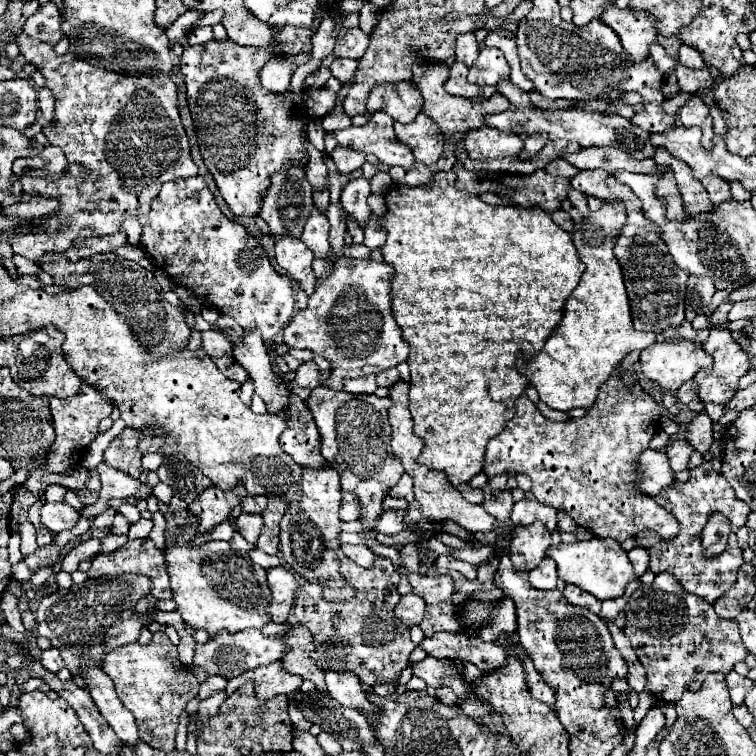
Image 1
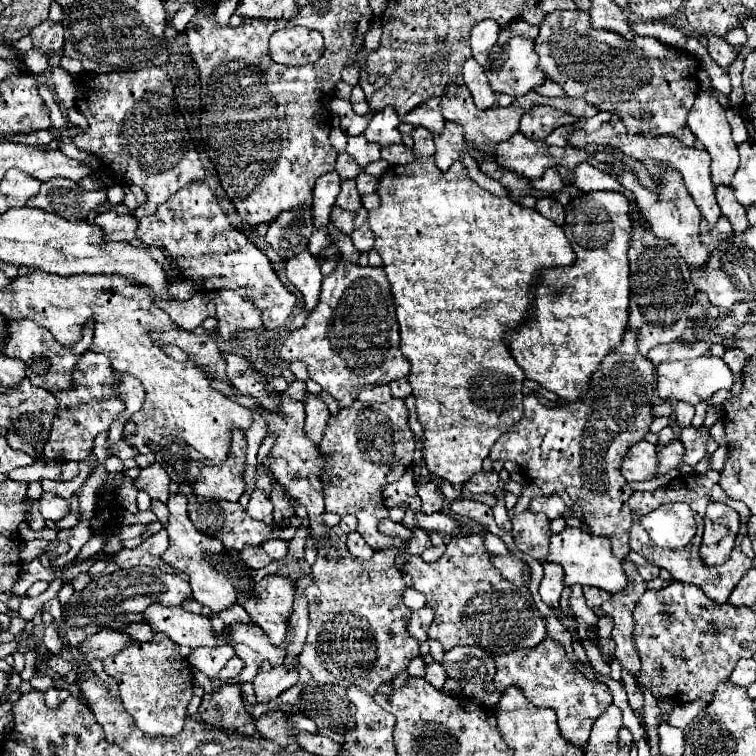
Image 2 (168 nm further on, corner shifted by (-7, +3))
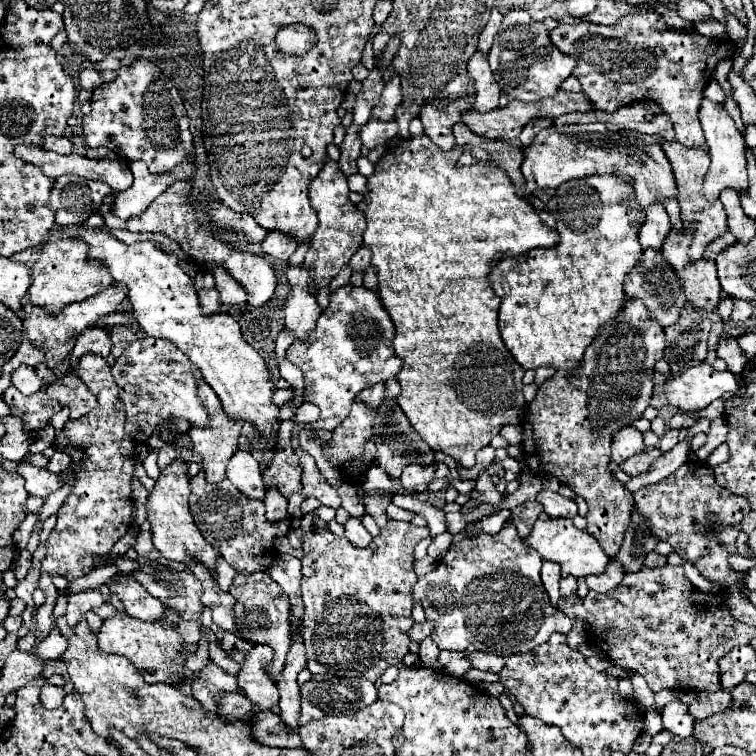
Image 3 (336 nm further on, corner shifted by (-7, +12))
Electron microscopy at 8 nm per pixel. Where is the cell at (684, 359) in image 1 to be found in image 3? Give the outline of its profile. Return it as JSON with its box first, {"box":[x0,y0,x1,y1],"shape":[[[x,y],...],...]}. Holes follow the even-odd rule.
{"box":[665,362,737,412],"shape":[[[705,362],[699,366],[689,366],[677,378],[667,378],[665,384],[665,396],[669,404],[691,412],[699,412],[713,400],[737,390],[737,378],[731,372],[715,372],[713,366]]]}

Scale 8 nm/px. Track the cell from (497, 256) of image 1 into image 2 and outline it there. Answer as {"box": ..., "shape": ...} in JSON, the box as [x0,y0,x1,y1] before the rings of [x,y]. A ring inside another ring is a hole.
{"box":[369,127,575,483],"shape":[[[415,127],[413,131],[413,139],[415,139],[415,153],[417,159],[409,165],[397,165],[397,167],[389,167],[385,171],[385,175],[379,179],[379,197],[381,197],[381,207],[369,211],[369,227],[375,233],[375,251],[381,255],[383,265],[385,265],[385,273],[389,277],[391,283],[391,293],[393,293],[393,301],[397,305],[397,321],[399,321],[399,329],[401,329],[401,351],[403,355],[409,359],[411,363],[411,373],[409,373],[409,383],[413,387],[415,393],[415,409],[417,409],[417,417],[419,423],[423,427],[425,433],[425,447],[423,447],[423,459],[427,469],[431,471],[431,475],[441,477],[449,483],[465,483],[469,481],[475,473],[481,471],[483,459],[487,457],[489,449],[493,447],[493,443],[511,429],[511,425],[519,423],[519,419],[523,417],[523,369],[517,365],[517,361],[511,357],[511,351],[507,347],[505,335],[519,329],[519,325],[525,323],[527,317],[531,317],[531,309],[535,303],[535,289],[541,281],[541,275],[547,269],[557,269],[557,267],[571,267],[575,263],[575,253],[571,249],[569,239],[565,237],[563,229],[559,225],[555,225],[551,219],[543,217],[537,209],[525,209],[519,203],[515,203],[509,197],[495,197],[489,191],[481,189],[475,181],[469,179],[467,169],[455,161],[445,173],[433,163],[433,141],[429,131],[425,131],[423,127]]]}

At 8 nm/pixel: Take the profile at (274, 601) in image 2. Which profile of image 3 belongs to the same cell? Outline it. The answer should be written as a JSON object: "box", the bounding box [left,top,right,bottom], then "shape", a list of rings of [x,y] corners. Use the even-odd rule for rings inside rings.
{"box":[229,572,291,682],"shape":[[[239,572],[235,580],[229,586],[231,596],[235,598],[235,628],[241,638],[251,640],[253,644],[267,644],[273,648],[273,658],[267,664],[267,672],[273,682],[279,682],[285,658],[291,646],[291,624],[289,624],[289,600],[287,594],[281,590],[281,586],[267,574],[267,572],[255,572],[255,574],[243,574]]]}

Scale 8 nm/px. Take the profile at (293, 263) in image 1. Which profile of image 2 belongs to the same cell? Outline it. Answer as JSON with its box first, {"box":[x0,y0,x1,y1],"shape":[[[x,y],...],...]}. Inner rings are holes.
{"box":[287,251,321,309],"shape":[[[303,251],[301,255],[293,255],[287,259],[287,279],[299,289],[299,293],[305,299],[305,309],[313,309],[319,301],[321,291],[321,259],[311,255],[309,251]]]}

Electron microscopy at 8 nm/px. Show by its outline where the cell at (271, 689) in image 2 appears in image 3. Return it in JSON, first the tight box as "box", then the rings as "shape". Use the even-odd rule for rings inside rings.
{"box":[237,646,279,712],"shape":[[[255,646],[241,662],[241,670],[237,674],[237,686],[253,702],[255,712],[267,710],[279,700],[277,686],[271,682],[271,676],[265,670],[271,656],[273,652],[269,646]]]}

